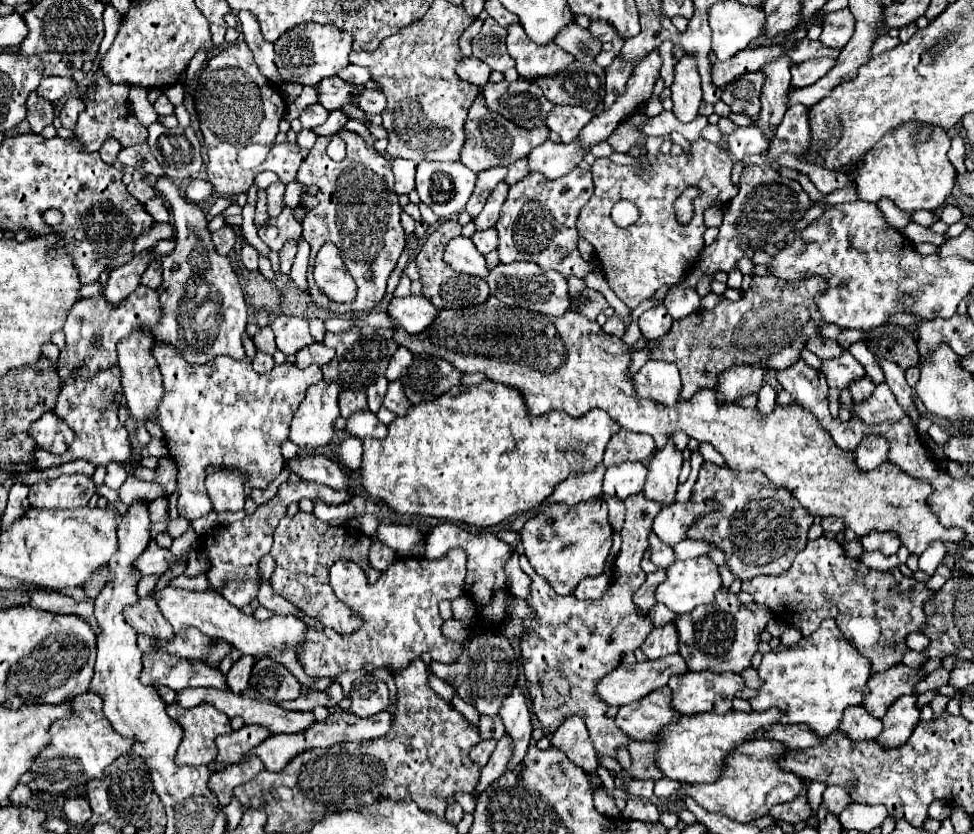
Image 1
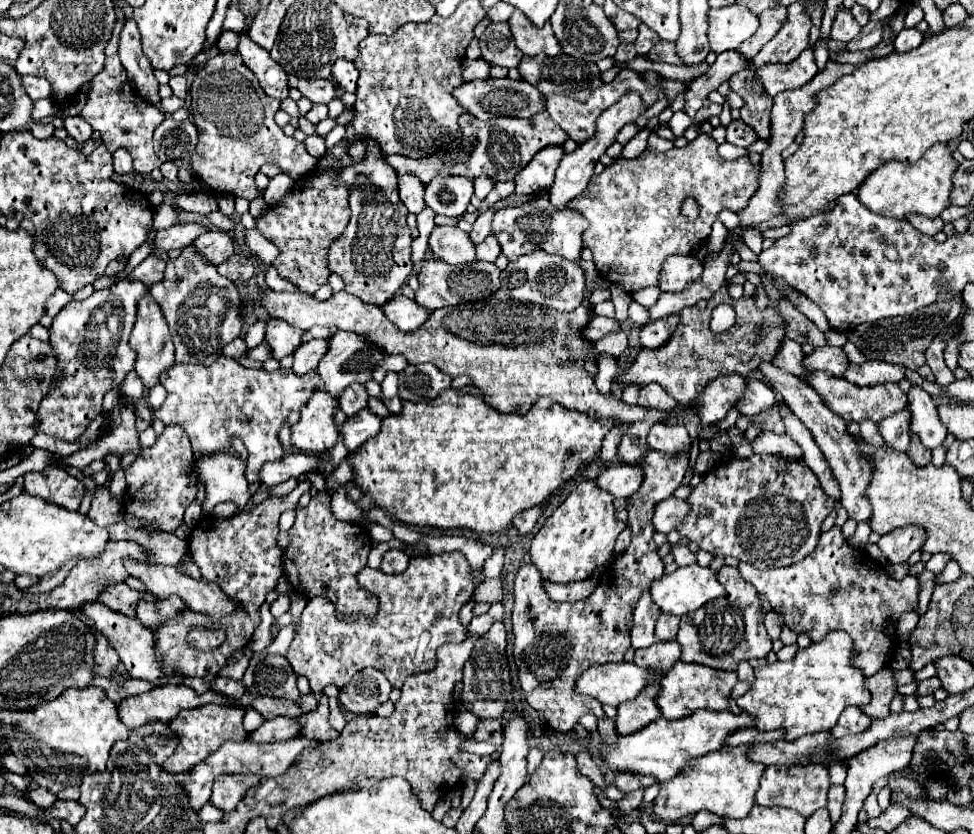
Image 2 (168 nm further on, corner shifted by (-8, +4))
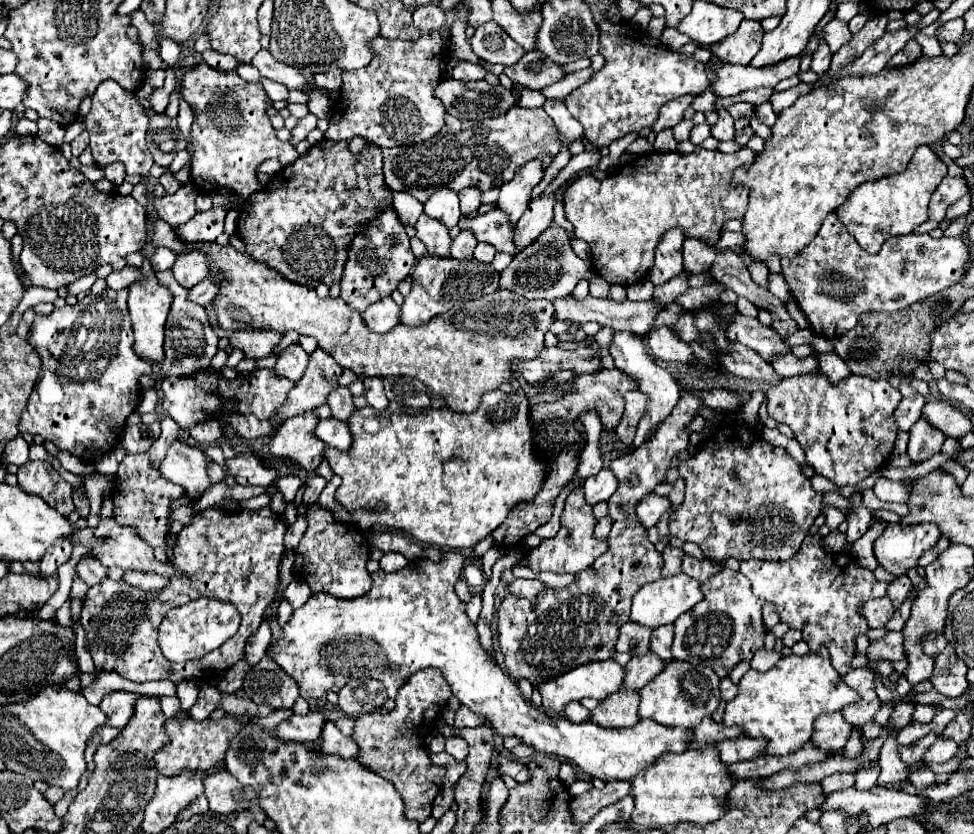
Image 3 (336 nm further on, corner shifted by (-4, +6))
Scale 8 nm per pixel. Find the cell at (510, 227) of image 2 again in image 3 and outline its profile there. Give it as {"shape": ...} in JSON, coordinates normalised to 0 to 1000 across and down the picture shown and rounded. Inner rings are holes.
{"shape":[[[511,249],[505,254],[493,257],[489,261],[474,259],[470,271],[472,271],[472,276],[487,278],[491,290],[505,293],[511,302],[528,305],[528,293],[526,293],[528,273],[522,269],[522,259],[517,254],[513,254]]]}

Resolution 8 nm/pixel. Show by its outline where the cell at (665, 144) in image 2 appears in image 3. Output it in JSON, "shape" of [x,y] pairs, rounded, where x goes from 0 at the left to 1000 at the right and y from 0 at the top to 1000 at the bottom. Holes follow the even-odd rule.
{"shape":[[[656,164],[643,179],[643,181],[657,187],[670,182],[670,175],[665,170],[663,164]]]}

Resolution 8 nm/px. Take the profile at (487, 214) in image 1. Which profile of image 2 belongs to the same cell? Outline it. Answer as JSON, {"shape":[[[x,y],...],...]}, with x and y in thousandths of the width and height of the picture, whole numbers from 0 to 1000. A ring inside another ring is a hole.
{"shape":[[[501,249],[497,257],[493,257],[487,266],[487,273],[485,273],[485,290],[487,293],[493,293],[505,276],[503,276],[503,269],[505,269],[505,261],[507,261],[509,252],[507,249]]]}

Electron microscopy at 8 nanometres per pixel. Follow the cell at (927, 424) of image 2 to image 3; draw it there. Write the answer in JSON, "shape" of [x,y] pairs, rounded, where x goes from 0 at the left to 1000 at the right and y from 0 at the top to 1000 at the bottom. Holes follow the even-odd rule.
{"shape":[[[943,504],[934,516],[934,530],[932,530],[932,547],[936,556],[945,556],[955,552],[961,542],[965,542],[969,532],[967,518],[959,516],[951,504]]]}

